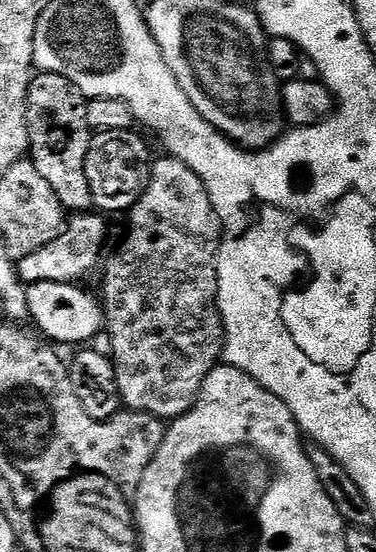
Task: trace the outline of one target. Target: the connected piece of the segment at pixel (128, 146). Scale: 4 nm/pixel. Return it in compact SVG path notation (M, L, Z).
M134 130L129 132L99 132L90 141L88 154L86 155L86 178L93 207L99 213L129 213L130 209L134 207L134 204L140 198L142 189L146 187L148 173L152 163L152 155L150 156L145 142L136 133L137 131Z

